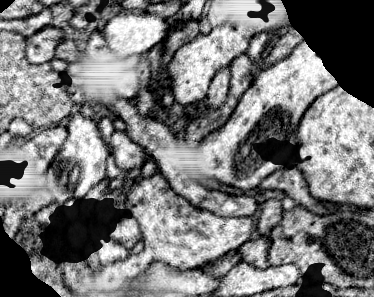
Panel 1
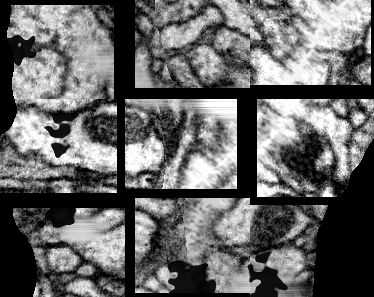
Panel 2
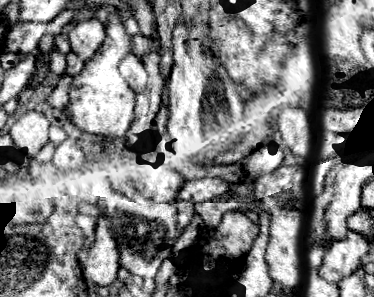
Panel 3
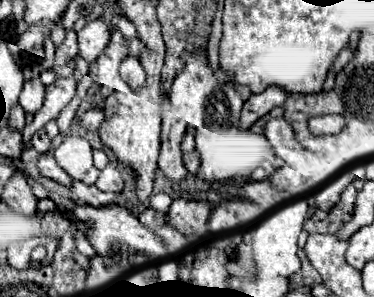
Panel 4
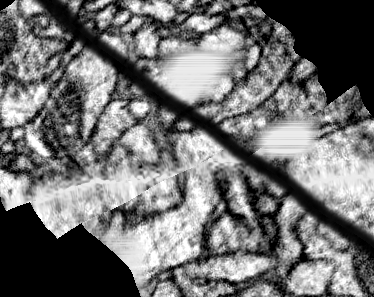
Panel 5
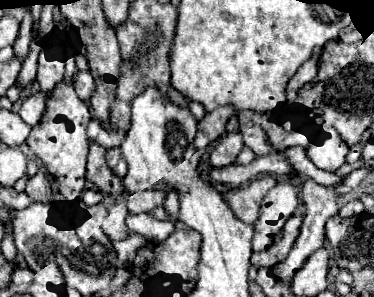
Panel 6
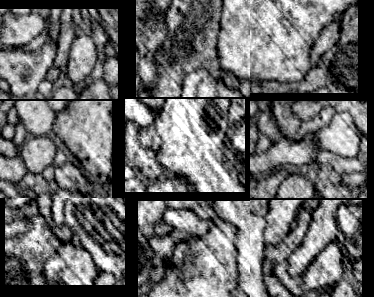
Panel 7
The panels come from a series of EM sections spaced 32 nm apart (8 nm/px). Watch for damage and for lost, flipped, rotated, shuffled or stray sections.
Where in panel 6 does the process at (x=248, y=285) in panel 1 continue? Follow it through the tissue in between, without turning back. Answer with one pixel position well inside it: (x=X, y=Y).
(x=284, y=199)

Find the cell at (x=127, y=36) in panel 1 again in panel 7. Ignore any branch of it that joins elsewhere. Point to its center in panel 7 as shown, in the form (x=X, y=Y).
(x=39, y=153)

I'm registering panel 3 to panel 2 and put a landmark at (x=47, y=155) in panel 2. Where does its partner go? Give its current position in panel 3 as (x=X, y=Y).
(x=178, y=24)

